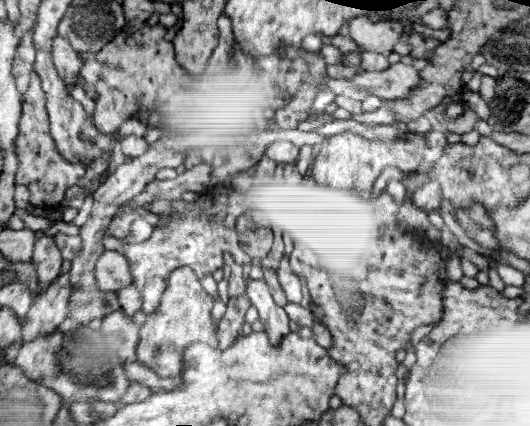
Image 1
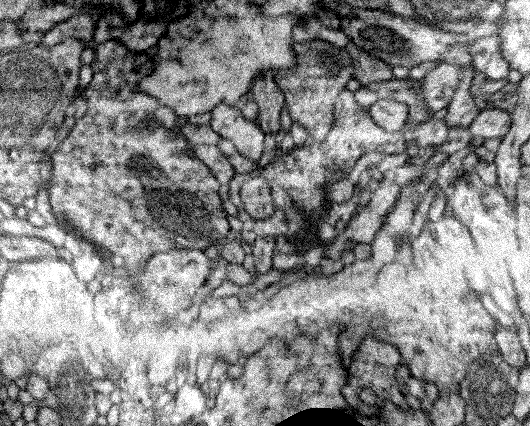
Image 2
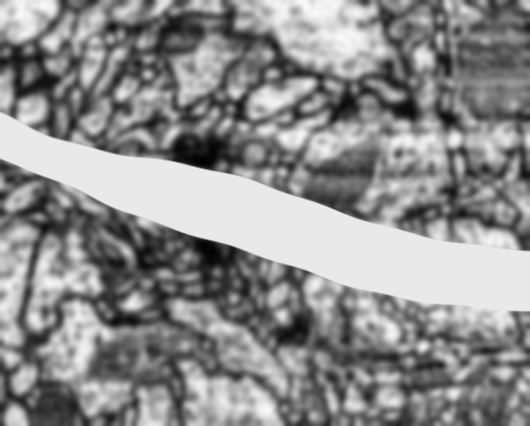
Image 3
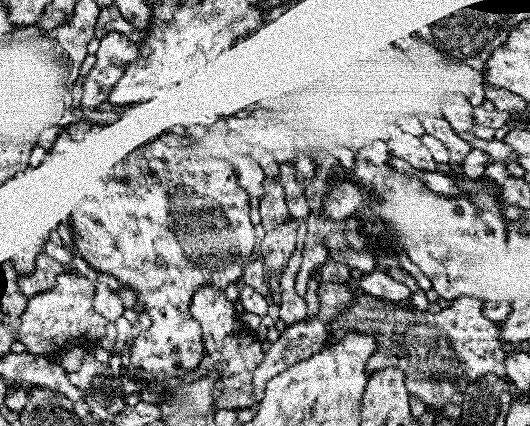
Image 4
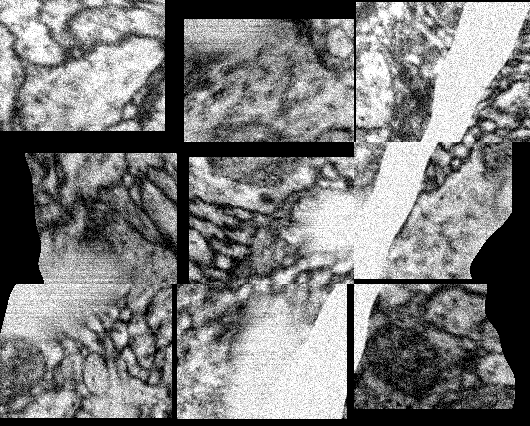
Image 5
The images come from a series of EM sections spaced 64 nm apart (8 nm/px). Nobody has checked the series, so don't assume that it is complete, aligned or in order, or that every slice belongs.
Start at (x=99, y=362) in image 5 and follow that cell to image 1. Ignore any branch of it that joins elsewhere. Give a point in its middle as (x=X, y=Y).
(x=48, y=311)

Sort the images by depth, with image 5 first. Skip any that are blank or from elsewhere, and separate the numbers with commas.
5, 4, 3, 2, 1

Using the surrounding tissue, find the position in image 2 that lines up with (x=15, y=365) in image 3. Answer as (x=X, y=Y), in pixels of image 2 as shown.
(x=523, y=341)

